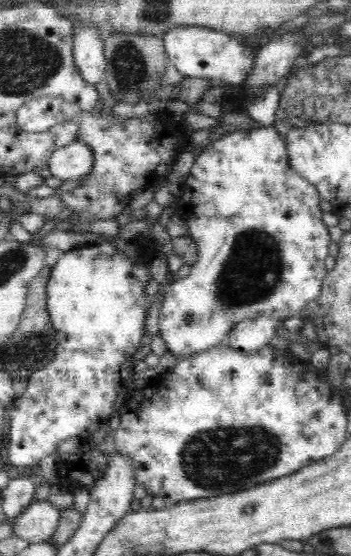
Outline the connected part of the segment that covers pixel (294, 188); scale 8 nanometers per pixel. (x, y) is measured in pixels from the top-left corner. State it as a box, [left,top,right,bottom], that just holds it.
[159,125,330,361]

